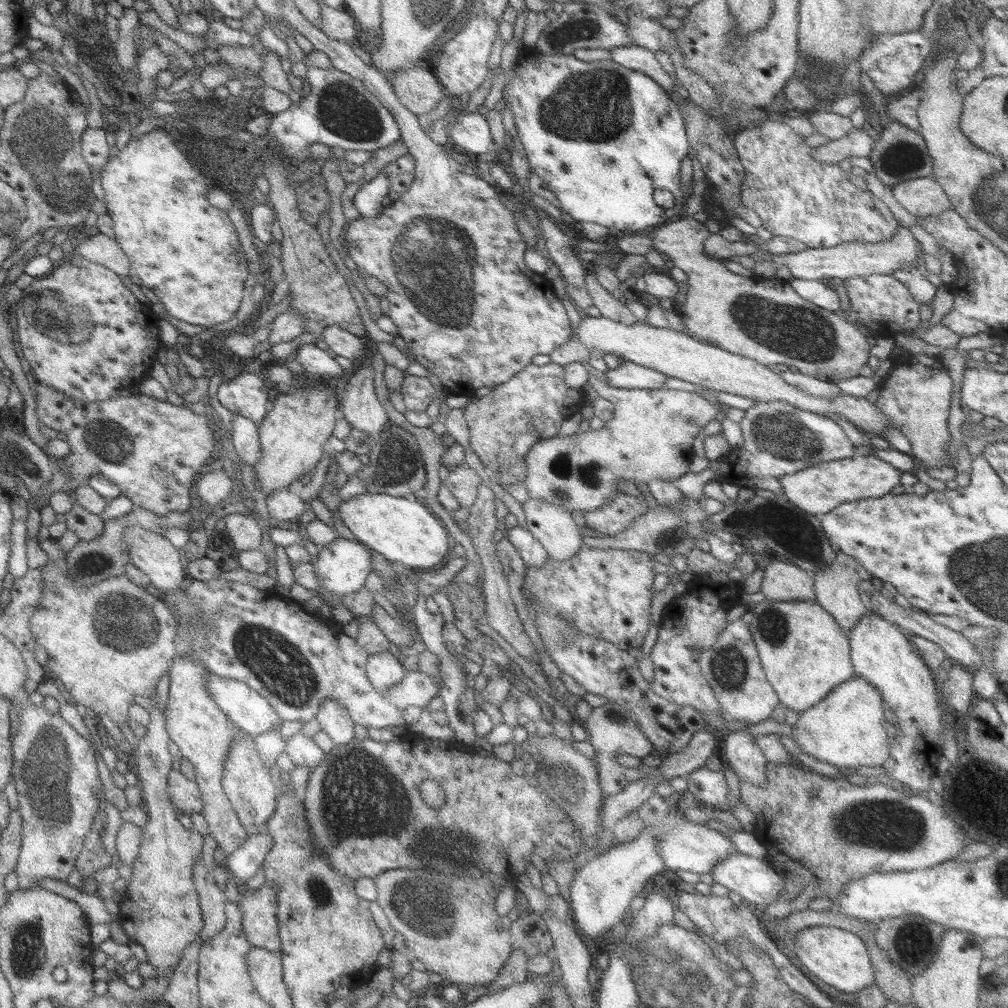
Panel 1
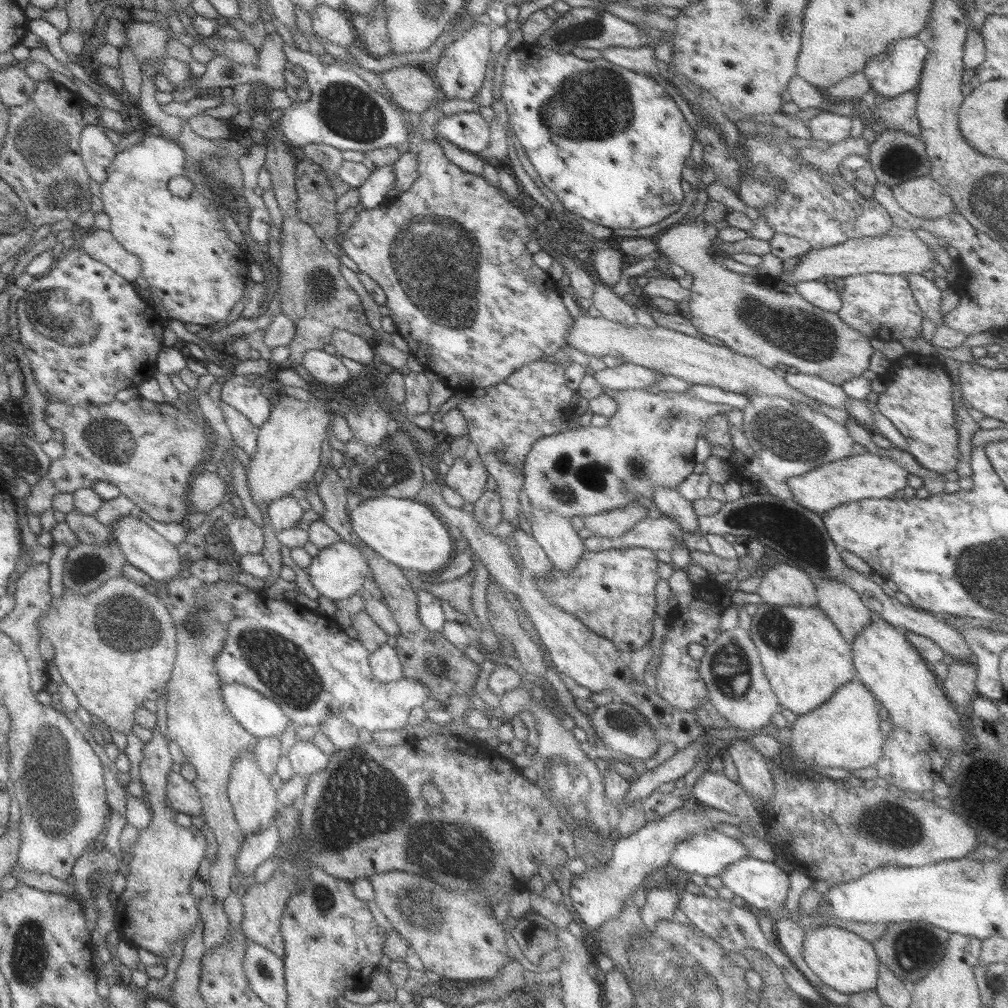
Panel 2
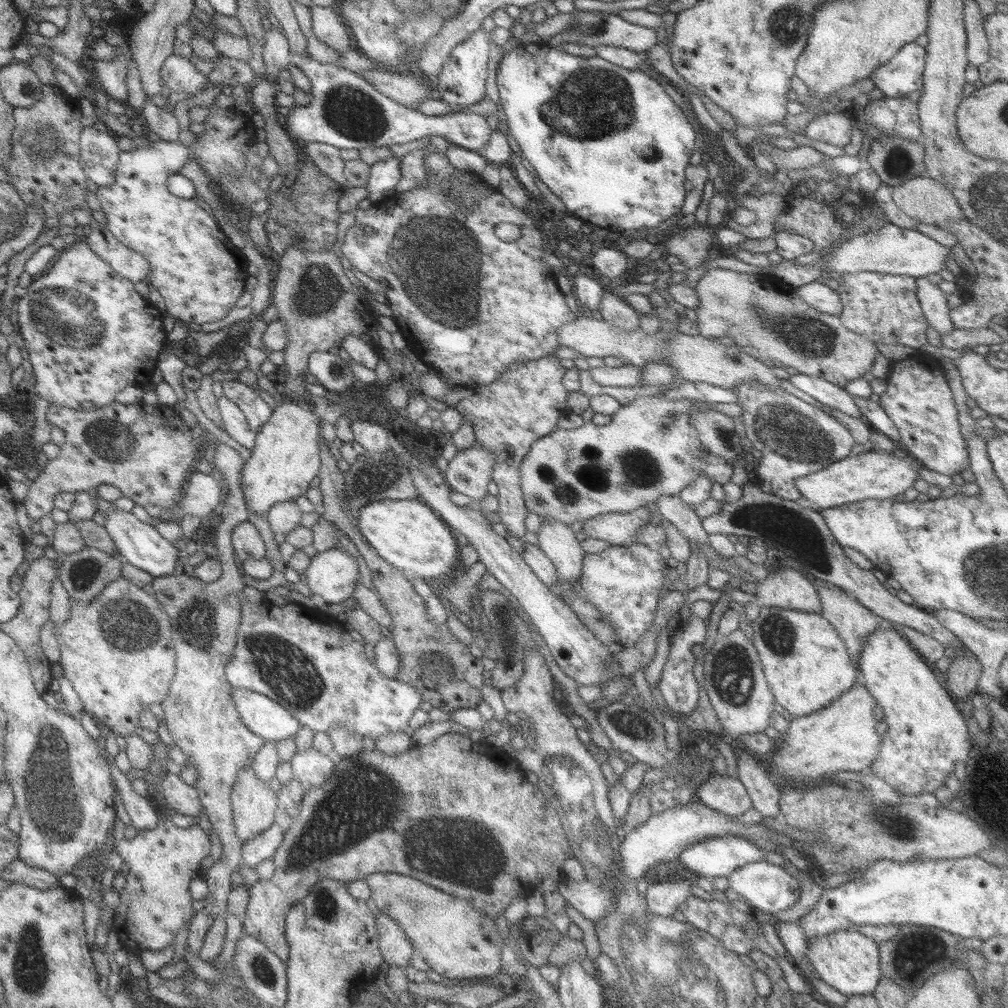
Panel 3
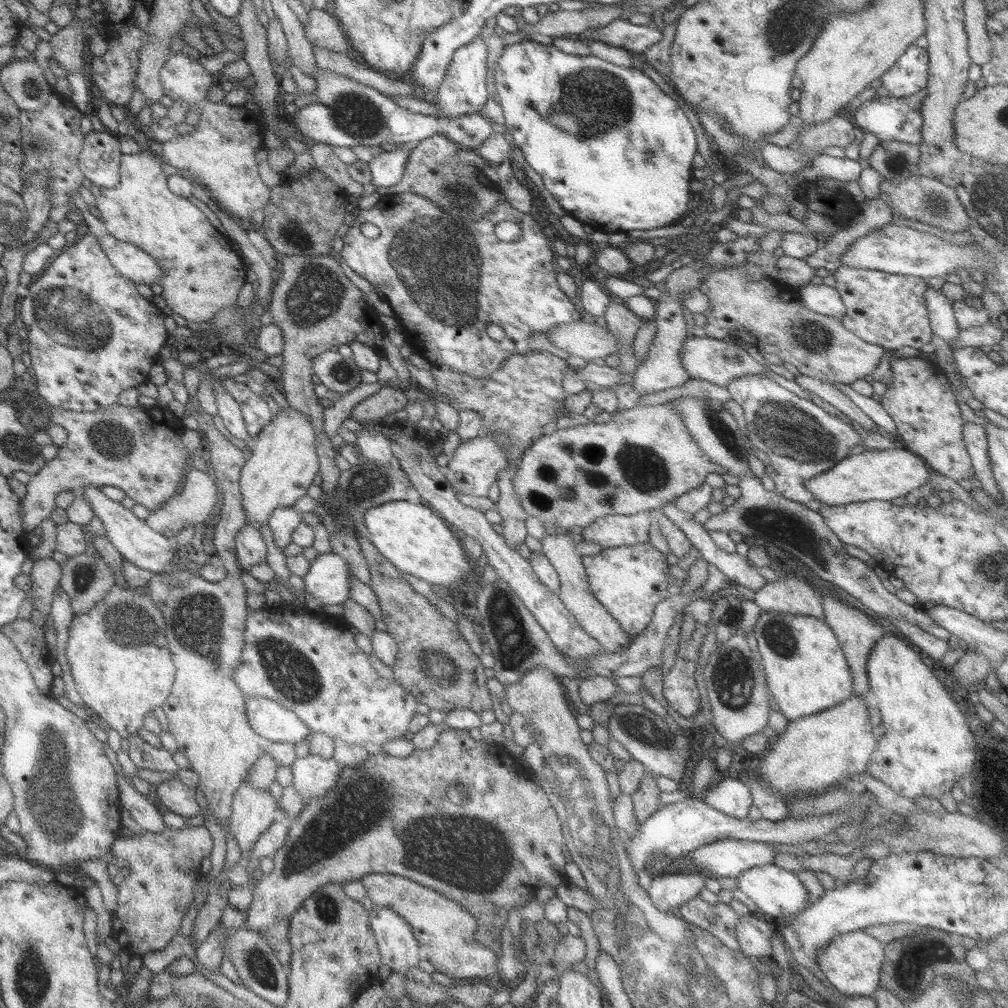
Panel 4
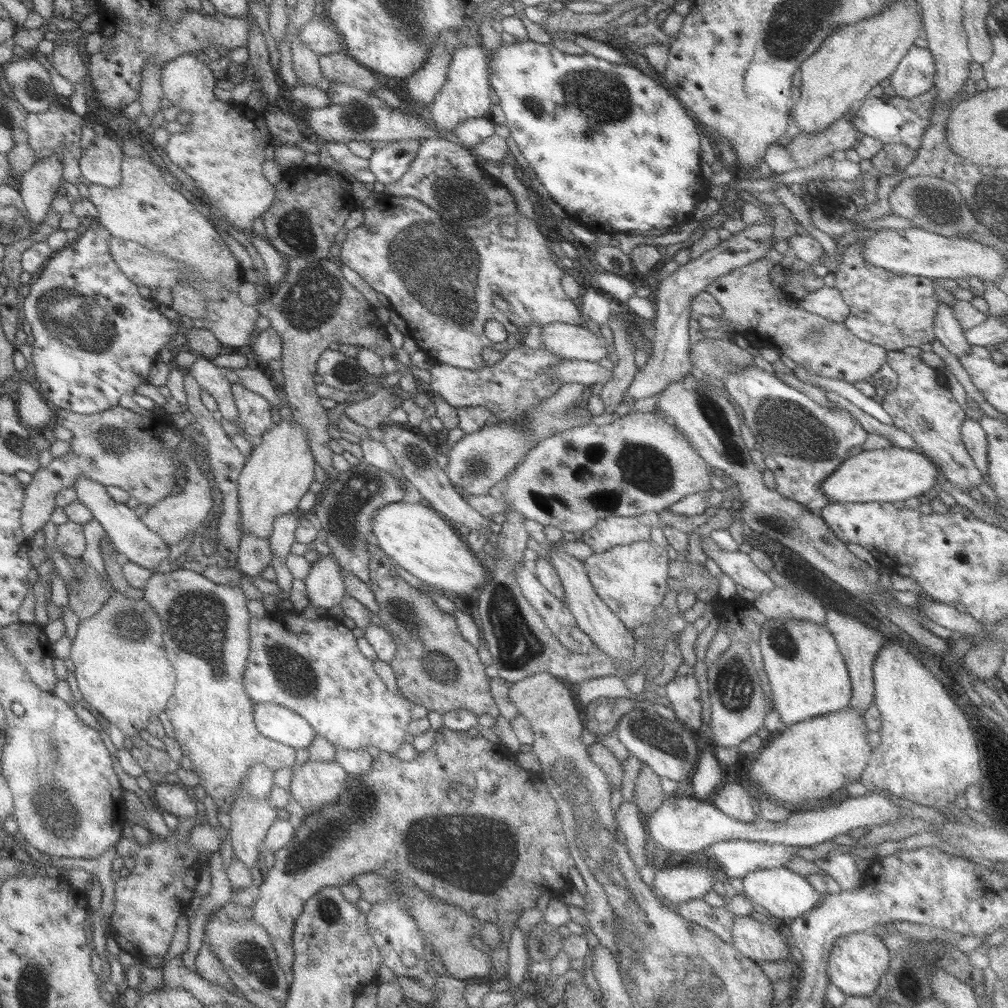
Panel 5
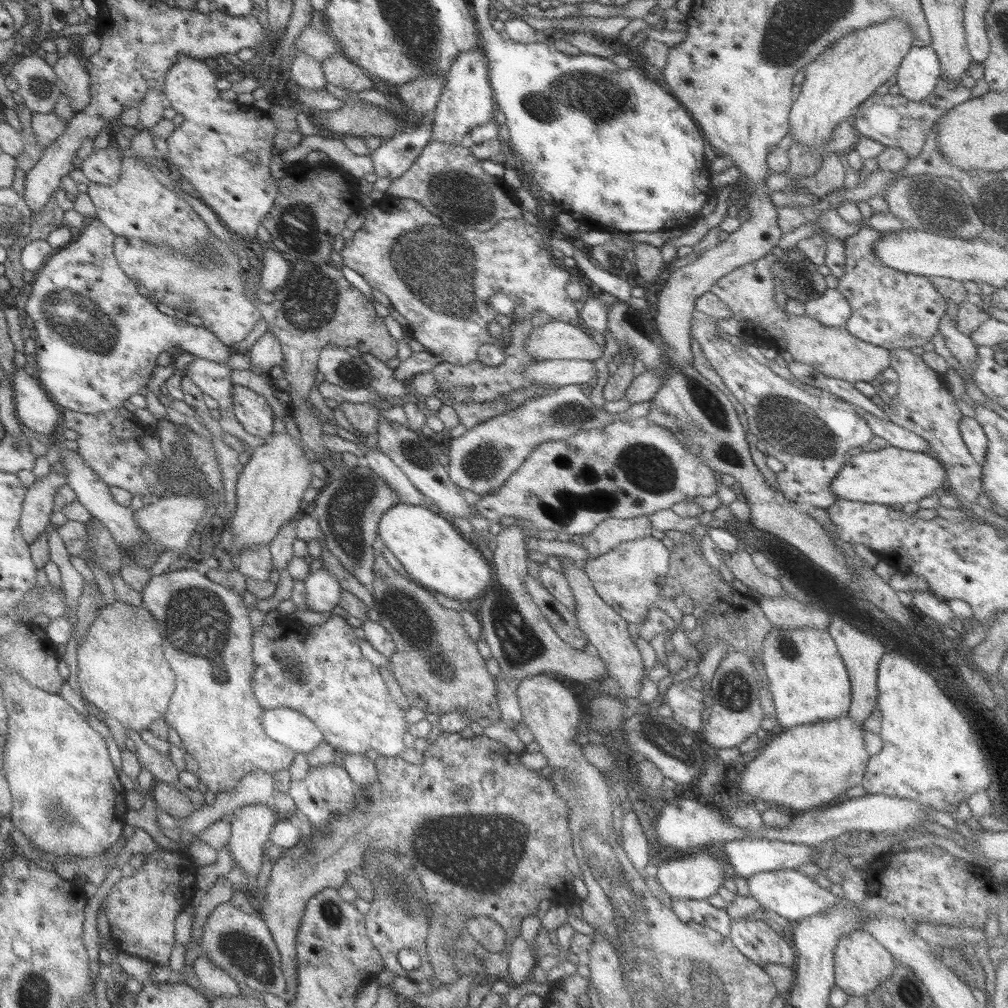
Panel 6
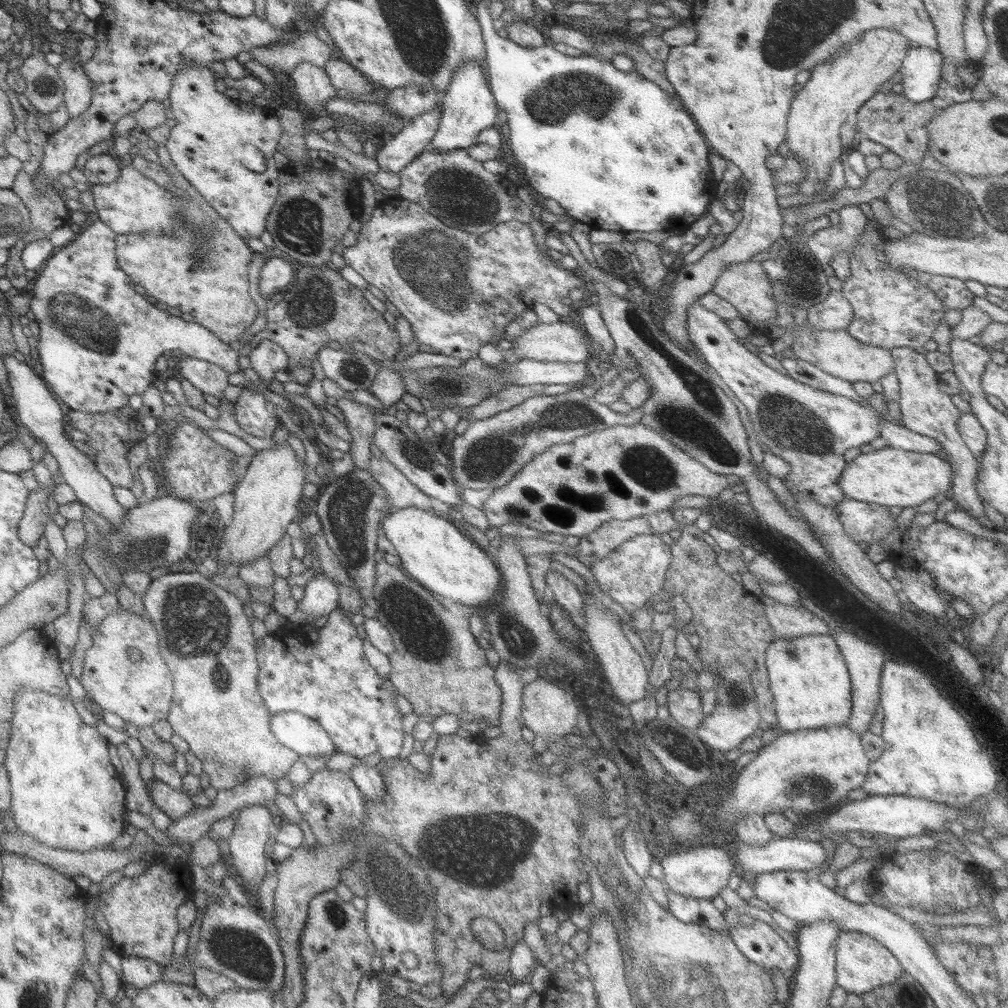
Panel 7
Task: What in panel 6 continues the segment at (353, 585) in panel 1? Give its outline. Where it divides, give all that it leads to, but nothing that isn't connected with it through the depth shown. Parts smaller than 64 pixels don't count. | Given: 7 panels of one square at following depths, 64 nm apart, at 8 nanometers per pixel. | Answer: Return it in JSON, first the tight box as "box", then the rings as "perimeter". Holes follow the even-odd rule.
{"box":[302,568,341,612],"perimeter":[[[326,568],[309,573],[302,581],[305,588],[303,608],[311,612],[329,612],[338,604],[341,588]]]}

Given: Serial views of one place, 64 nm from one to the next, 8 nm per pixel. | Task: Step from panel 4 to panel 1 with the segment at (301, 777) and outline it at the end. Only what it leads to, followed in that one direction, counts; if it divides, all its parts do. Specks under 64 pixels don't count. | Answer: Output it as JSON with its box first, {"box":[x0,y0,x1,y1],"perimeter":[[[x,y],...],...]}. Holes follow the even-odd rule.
{"box":[283,731,325,769],"perimeter":[[[300,731],[291,735],[291,738],[284,742],[283,753],[291,759],[294,767],[305,767],[312,769],[319,765],[325,754],[321,751],[312,738],[301,735]]]}

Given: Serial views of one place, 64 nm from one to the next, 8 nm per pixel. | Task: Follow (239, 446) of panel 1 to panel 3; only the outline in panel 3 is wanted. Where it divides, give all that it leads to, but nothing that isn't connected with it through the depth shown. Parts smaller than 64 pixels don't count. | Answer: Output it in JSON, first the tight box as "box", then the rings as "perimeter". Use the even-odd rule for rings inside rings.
{"box":[216,395,256,449],"perimeter":[[[223,395],[216,399],[216,406],[222,430],[237,444],[250,449],[256,433],[247,426],[245,416],[239,411],[239,408]]]}

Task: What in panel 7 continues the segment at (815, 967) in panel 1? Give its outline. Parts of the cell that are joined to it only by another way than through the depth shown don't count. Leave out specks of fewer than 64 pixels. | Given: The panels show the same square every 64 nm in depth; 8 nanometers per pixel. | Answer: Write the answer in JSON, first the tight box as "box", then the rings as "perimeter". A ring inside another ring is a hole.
{"box":[834,932,902,996],"perimeter":[[[857,932],[837,933],[834,942],[834,979],[846,993],[859,996],[883,984],[893,984],[902,973],[897,959],[878,942]]]}

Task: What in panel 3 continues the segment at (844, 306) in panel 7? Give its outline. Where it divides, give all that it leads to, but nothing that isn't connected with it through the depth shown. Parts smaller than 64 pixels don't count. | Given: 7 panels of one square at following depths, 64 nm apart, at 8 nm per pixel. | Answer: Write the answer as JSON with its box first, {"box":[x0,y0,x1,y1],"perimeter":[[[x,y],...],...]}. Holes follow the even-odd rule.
{"box":[796,281,841,316],"perimeter":[[[814,281],[809,282],[799,286],[796,289],[796,294],[801,302],[821,314],[838,316],[841,313],[838,295],[825,284],[818,284]]]}

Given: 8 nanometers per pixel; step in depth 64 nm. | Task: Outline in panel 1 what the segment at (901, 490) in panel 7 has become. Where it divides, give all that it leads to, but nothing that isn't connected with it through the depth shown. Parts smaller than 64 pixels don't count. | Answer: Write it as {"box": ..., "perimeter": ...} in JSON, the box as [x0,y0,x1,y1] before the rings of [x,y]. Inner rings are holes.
{"box":[779,455,902,516],"perimeter":[[[873,455],[856,456],[819,462],[793,474],[784,474],[779,478],[783,497],[803,513],[820,516],[844,502],[858,501],[864,498],[879,498],[891,492],[899,483],[902,471]]]}

